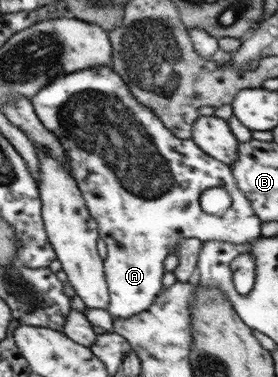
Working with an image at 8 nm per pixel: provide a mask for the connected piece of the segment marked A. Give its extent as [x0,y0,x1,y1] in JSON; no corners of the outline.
[30,67,261,319]

